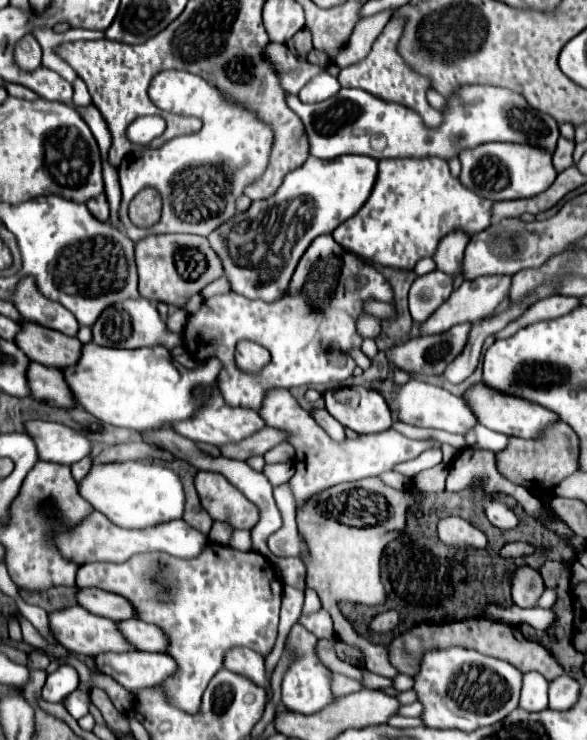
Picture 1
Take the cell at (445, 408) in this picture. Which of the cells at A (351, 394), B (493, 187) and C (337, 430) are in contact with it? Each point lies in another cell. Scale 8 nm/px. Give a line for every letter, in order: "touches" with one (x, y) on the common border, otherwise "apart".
A: touches (385, 401)
B: apart
C: apart

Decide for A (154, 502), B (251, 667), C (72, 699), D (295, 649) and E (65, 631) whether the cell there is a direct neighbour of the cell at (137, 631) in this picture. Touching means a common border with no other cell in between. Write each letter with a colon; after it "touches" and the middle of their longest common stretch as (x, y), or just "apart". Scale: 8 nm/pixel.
A: apart
B: apart
C: apart
D: apart
E: touches (125, 637)

